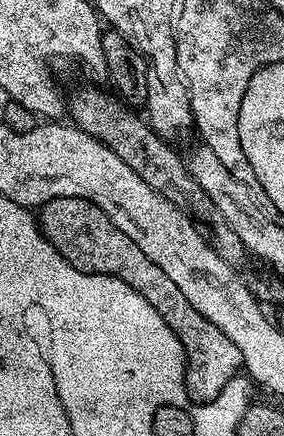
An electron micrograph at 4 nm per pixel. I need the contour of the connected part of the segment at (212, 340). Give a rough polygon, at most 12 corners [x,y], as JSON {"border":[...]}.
{"border":[[49,200],[37,221],[86,274],[125,280],[187,354],[192,402],[243,370],[237,344],[185,300],[97,204]]}

